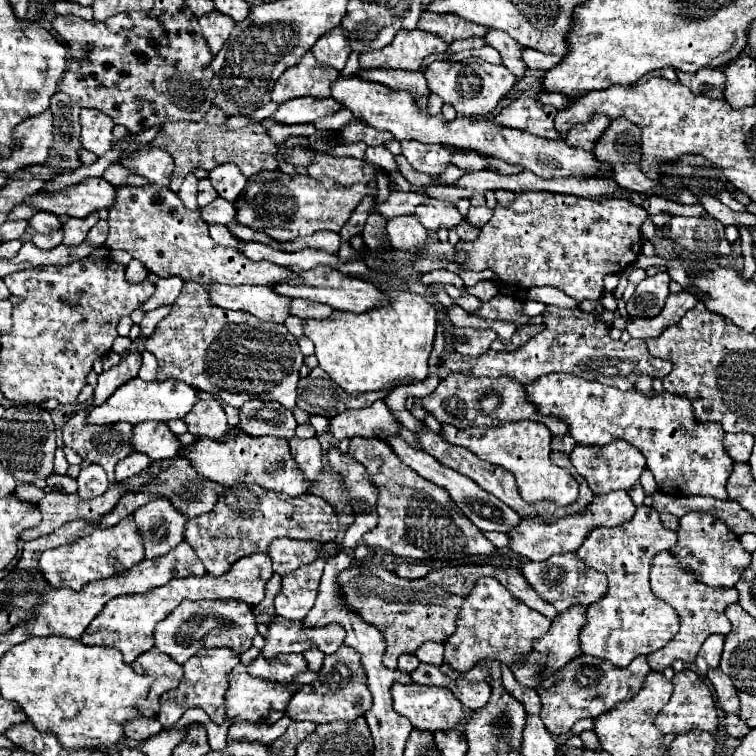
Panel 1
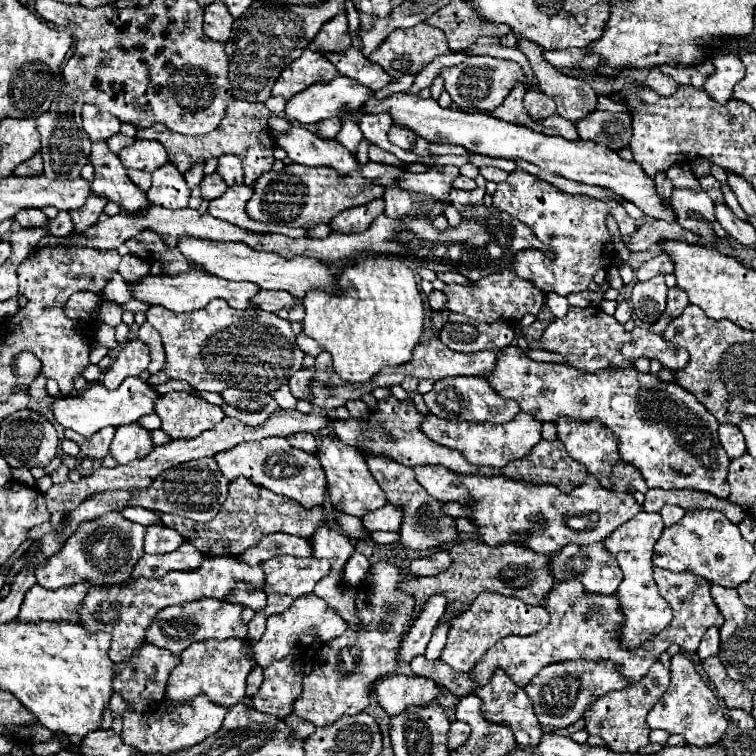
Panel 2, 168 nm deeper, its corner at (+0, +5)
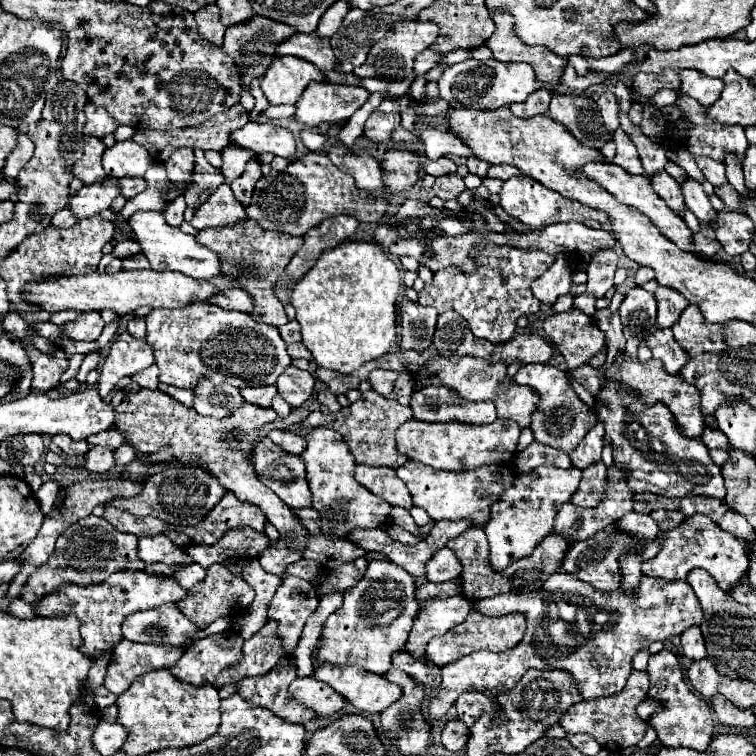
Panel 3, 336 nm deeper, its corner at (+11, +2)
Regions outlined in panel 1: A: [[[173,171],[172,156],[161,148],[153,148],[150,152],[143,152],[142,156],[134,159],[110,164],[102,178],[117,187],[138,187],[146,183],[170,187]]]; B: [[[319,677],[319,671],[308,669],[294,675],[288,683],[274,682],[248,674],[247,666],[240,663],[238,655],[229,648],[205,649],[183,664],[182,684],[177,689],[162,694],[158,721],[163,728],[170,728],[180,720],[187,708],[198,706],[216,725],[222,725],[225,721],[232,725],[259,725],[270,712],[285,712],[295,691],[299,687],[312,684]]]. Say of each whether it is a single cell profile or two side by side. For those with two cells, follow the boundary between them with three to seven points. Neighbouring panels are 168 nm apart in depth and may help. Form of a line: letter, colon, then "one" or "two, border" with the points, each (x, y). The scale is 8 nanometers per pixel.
A: two, border (119, 163), (133, 173), (147, 182)
B: two, border (239, 663), (228, 675), (228, 685), (223, 697), (225, 720)

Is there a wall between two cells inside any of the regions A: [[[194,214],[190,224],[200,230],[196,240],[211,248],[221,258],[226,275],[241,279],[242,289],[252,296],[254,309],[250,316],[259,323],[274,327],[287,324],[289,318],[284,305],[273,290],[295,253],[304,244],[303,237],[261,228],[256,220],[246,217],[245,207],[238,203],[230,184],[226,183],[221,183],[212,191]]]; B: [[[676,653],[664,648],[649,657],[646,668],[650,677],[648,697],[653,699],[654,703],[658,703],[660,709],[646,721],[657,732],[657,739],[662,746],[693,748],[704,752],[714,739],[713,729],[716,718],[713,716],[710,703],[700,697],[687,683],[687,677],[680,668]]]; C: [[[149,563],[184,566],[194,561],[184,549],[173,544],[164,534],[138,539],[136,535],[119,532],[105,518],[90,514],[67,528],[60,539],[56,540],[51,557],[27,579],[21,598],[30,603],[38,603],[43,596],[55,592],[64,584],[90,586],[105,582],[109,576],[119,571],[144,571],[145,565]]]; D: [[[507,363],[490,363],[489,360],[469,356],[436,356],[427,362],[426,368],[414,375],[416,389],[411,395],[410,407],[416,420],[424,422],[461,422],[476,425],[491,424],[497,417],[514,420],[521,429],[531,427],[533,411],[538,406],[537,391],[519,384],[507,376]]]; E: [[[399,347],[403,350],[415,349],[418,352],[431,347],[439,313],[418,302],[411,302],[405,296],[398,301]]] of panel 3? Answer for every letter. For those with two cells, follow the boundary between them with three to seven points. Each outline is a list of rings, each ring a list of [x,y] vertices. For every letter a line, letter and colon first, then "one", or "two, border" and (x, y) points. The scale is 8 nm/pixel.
A: two, border (246, 218), (230, 226), (205, 227), (200, 230)
B: one
C: two, border (138, 539), (137, 556), (145, 564)
D: two, border (417, 388), (441, 384), (450, 387), (467, 400), (489, 400), (494, 405), (497, 416)
E: one

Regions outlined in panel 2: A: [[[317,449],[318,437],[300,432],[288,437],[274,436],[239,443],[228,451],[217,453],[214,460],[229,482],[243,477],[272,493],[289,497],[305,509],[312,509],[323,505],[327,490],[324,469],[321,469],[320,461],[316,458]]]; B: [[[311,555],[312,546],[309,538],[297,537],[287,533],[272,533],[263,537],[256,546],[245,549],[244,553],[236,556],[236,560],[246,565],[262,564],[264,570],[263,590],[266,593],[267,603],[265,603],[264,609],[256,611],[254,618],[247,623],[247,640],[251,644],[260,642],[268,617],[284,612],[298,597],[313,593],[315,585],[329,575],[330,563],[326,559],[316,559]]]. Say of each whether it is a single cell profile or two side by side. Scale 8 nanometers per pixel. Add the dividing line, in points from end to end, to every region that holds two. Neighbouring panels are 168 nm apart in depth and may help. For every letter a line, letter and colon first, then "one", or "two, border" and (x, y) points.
A: two, border (286, 437), (290, 445), (305, 452), (315, 454)
B: two, border (311, 556), (276, 555), (261, 563)

